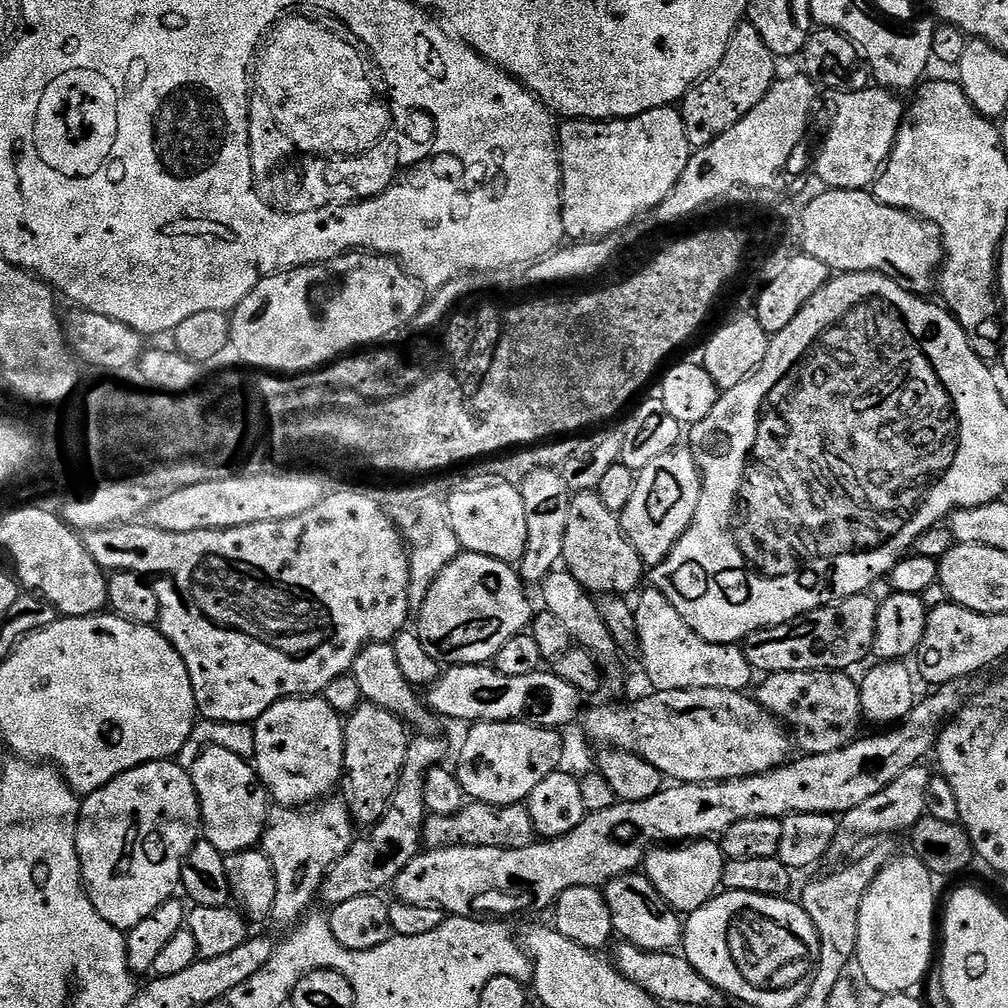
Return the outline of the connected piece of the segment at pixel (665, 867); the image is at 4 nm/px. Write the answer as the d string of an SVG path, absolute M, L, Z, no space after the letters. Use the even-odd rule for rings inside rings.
M705 838L684 842L679 846L657 846L644 855L643 875L662 894L664 901L681 914L687 914L706 906L706 902L722 888L722 870L725 855L723 847L715 839Z

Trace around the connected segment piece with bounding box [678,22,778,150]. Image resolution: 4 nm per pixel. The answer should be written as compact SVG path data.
M741 22L730 38L730 46L726 46L726 54L722 54L722 62L718 62L718 66L714 66L710 75L699 80L684 95L684 99L678 105L680 117L686 126L686 138L690 142L690 146L694 150L710 146L710 142L714 142L714 138L726 134L726 130L730 130L730 126L734 126L734 122L746 118L746 114L750 114L750 110L754 110L754 106L758 106L758 102L762 102L762 98L766 98L770 86L778 79L776 64L778 64L777 57L773 56L766 46L766 42L762 42L762 34L758 34L758 30L754 30L752 24Z

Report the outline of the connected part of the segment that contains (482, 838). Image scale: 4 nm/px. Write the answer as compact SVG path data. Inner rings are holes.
M468 802L462 810L449 816L429 815L424 821L425 849L453 848L454 846L490 846L506 850L522 850L537 843L534 822L524 804L507 804L494 806L479 802Z

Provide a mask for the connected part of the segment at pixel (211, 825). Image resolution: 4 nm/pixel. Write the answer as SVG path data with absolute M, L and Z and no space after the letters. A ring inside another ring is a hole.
M205 748L190 771L200 803L203 839L225 854L255 849L264 837L270 811L268 790L255 767L230 750Z

